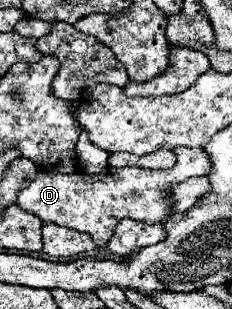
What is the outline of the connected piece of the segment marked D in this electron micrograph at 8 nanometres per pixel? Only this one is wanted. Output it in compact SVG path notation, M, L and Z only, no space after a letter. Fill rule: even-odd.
M175 149L177 165L167 171L153 171L141 167L107 167L97 175L73 173L73 175L57 175L57 173L39 173L29 187L19 193L19 207L27 213L33 213L41 219L41 223L63 225L81 233L87 233L97 247L105 247L113 235L115 223L123 217L143 221L143 223L161 223L169 215L169 187L177 185L189 177L207 175L209 173L209 157L205 157L203 149Z

